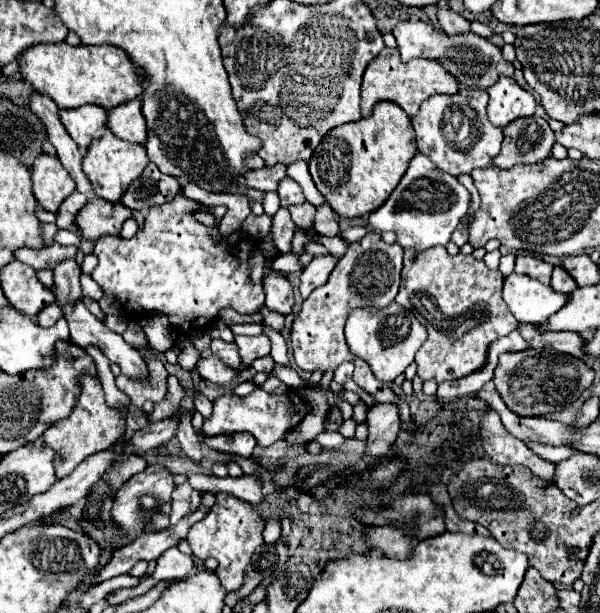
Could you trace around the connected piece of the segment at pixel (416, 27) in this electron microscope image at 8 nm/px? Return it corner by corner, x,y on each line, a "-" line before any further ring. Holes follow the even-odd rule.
405,20
393,28
393,36
397,40
397,50
401,54
401,62
409,62
413,58
437,60
451,76
455,76
455,80
459,84
465,84
467,88
487,90
489,86
493,86
497,82
499,76
513,76
513,72
515,72
513,64
503,60
501,50
495,44
491,44
487,38
481,38
473,32
449,38
443,30
433,28
433,24
429,24
429,22
-
457,48
469,50
469,52
457,52

